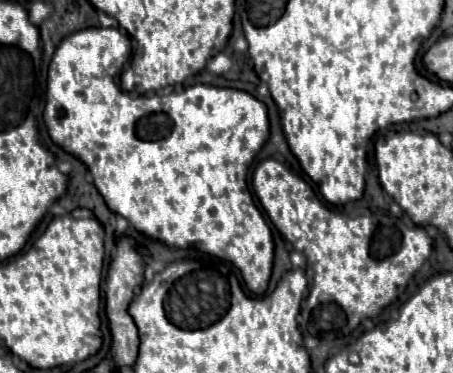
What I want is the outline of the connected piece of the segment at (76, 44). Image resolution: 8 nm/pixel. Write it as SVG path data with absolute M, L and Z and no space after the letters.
M88 27L82 31L76 31L72 35L68 35L56 49L50 69L48 69L48 91L46 91L46 109L44 109L44 121L48 127L48 133L52 137L54 143L58 143L60 147L64 147L68 153L76 155L78 159L82 159L92 177L94 177L94 185L98 187L100 195L104 197L106 205L110 207L110 211L126 217L138 231L146 233L148 237L160 239L162 243L170 245L170 247L196 247L204 253L216 255L220 259L232 261L240 271L242 277L248 285L248 289L256 295L262 295L268 289L270 281L270 273L272 273L272 259L274 259L274 239L272 239L272 231L266 223L266 219L262 217L262 213L258 211L256 203L252 201L252 193L248 189L248 169L252 159L256 157L256 153L260 151L260 147L264 145L264 141L268 139L270 133L270 121L268 121L268 109L262 101L258 101L256 97L252 97L246 91L238 91L238 89L230 89L230 87L214 87L214 85L192 85L182 93L170 93L170 95L152 95L152 97L130 97L126 95L118 85L116 85L116 77L120 75L124 63L130 59L132 55L132 43L130 37L122 31L122 29L112 29L112 27Z

